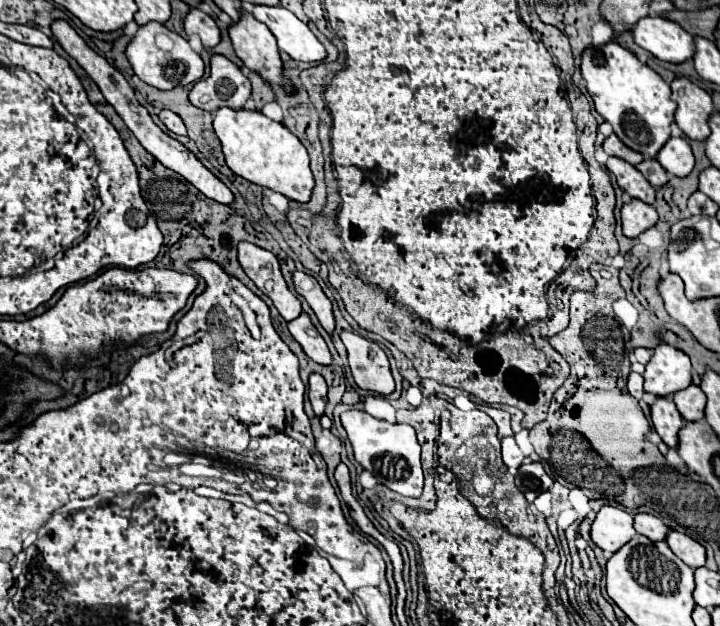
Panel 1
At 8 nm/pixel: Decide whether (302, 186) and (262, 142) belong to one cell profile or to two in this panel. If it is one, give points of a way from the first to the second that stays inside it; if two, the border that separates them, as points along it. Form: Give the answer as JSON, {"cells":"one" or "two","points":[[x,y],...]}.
{"cells":"one","points":[[276,168]]}

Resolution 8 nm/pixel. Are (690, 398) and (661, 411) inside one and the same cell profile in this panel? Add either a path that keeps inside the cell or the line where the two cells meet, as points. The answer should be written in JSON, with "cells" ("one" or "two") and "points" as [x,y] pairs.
{"cells":"two","points":[[672,397],[674,404],[678,409],[678,412],[680,412],[681,417],[684,418],[684,420],[687,423]]}

